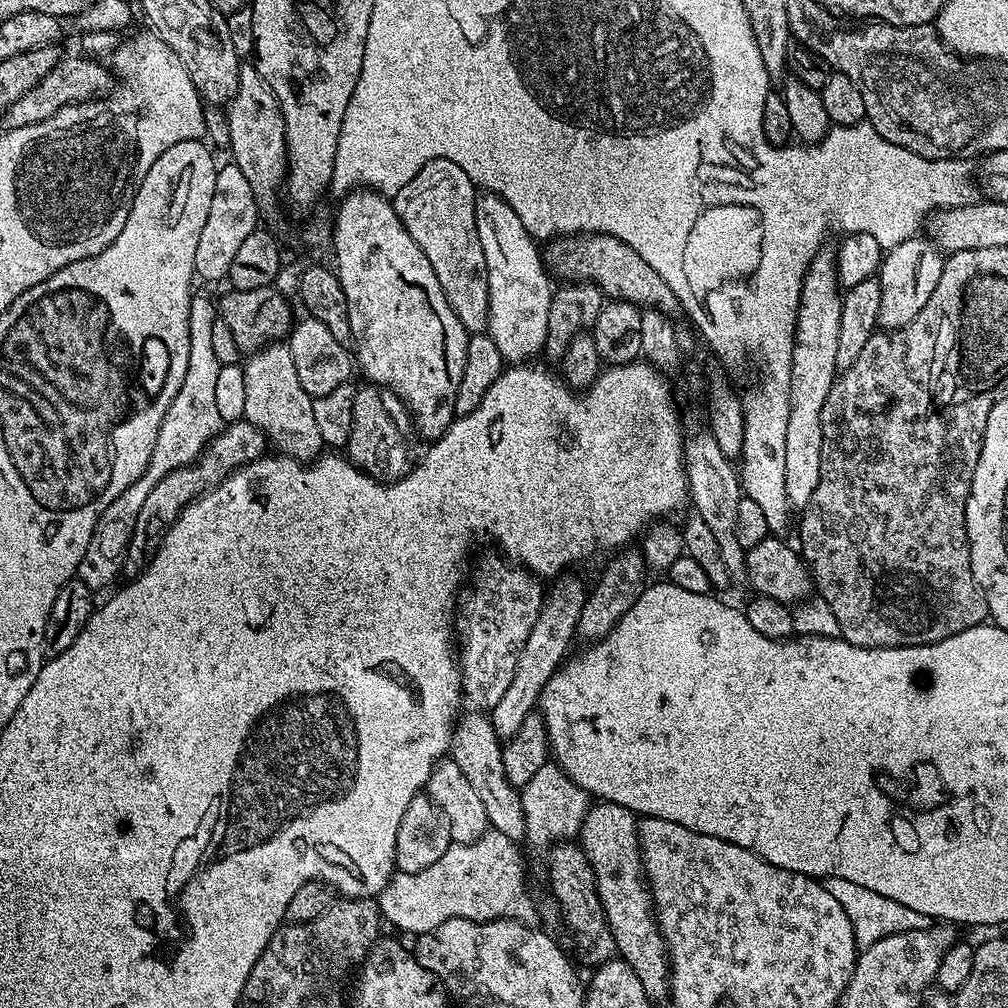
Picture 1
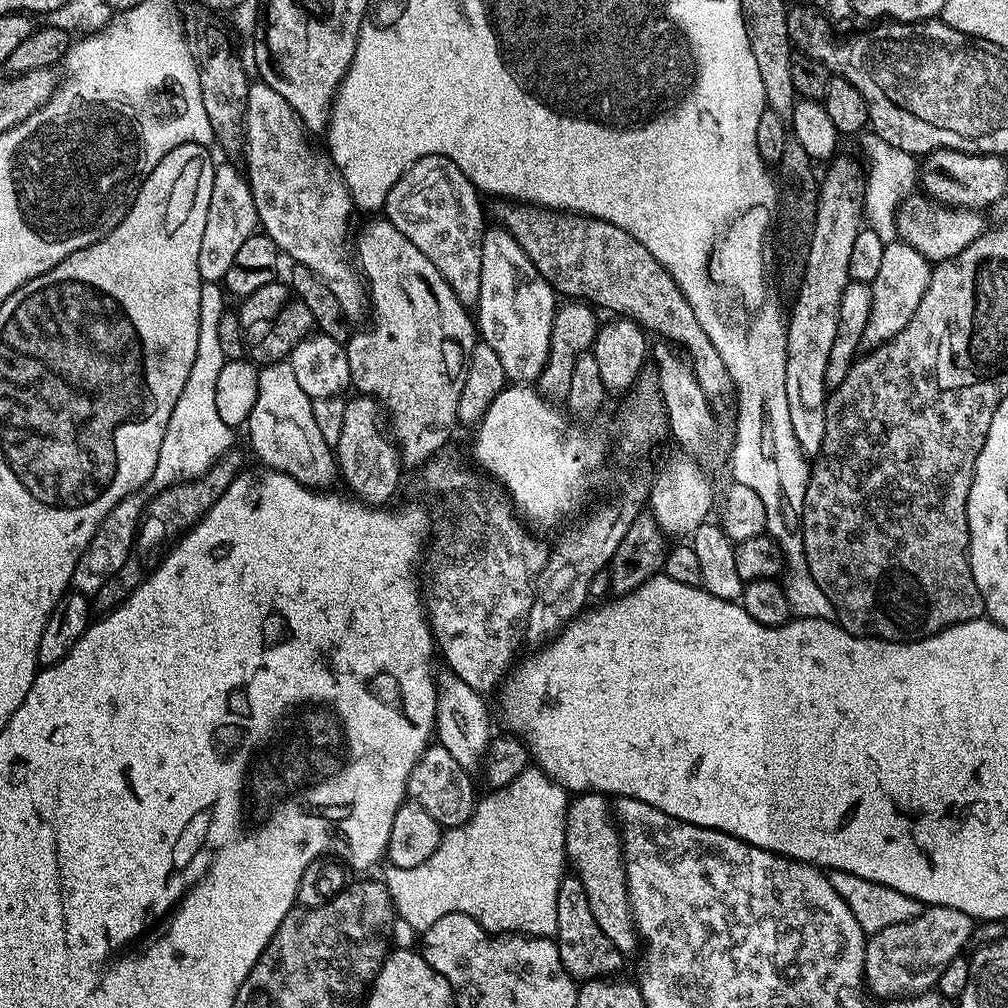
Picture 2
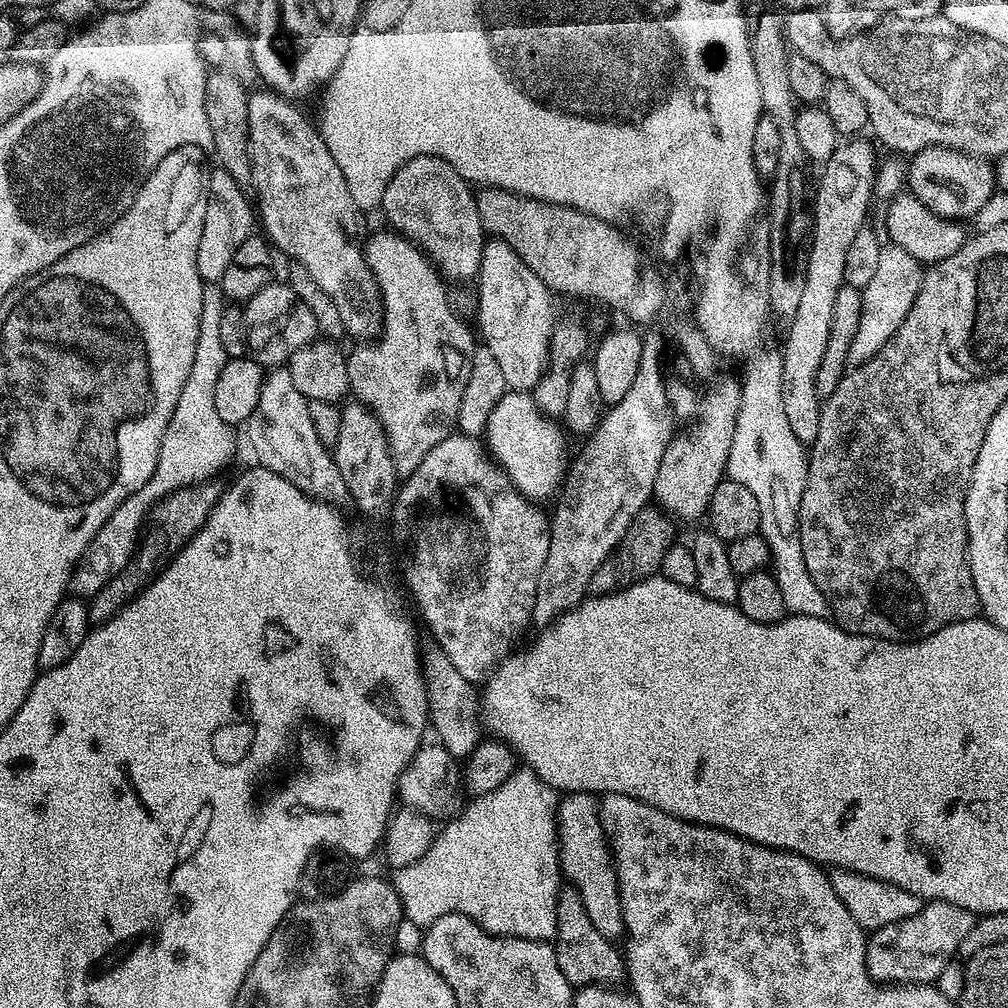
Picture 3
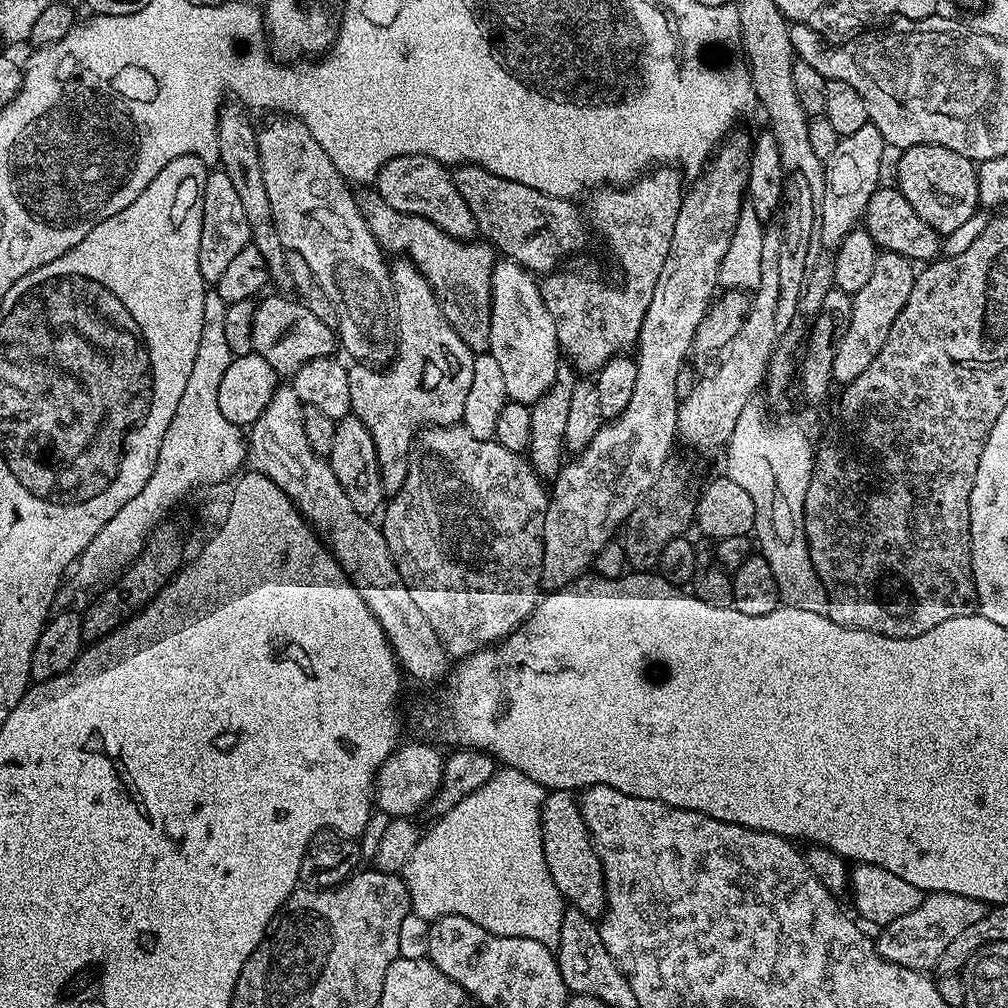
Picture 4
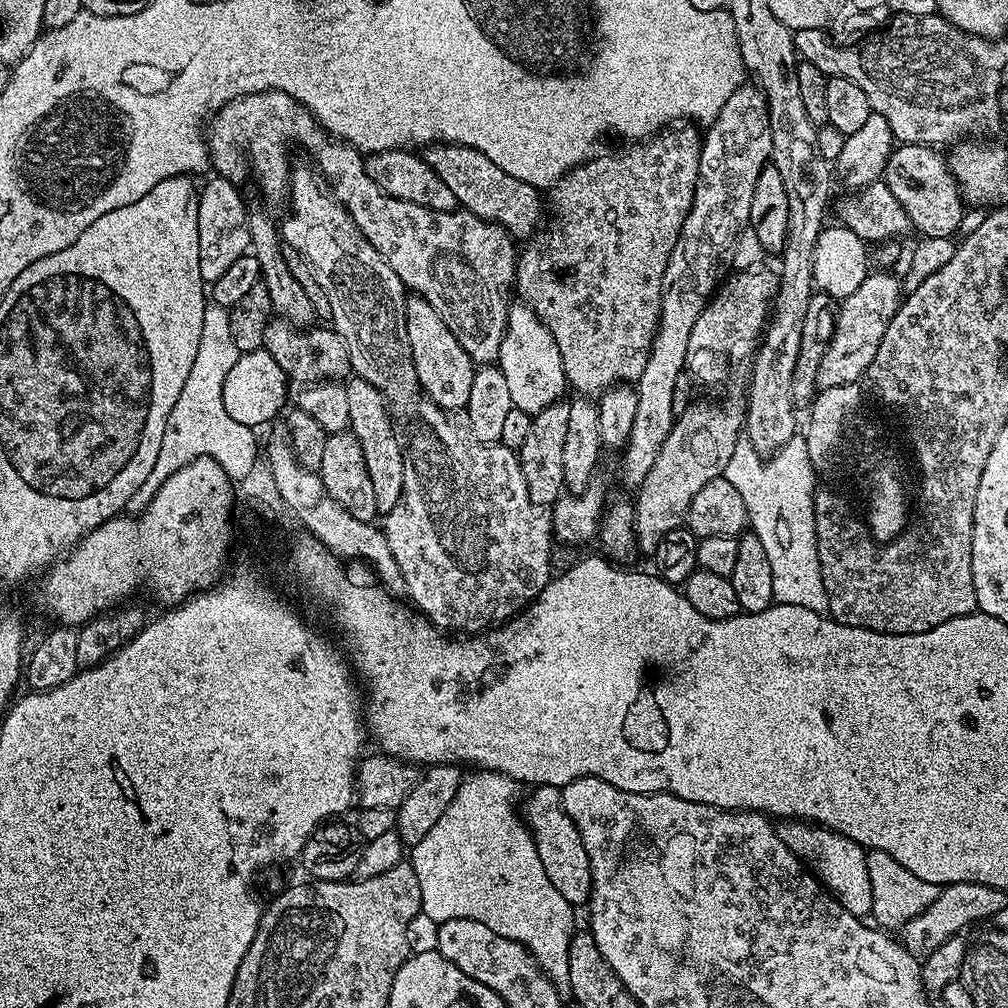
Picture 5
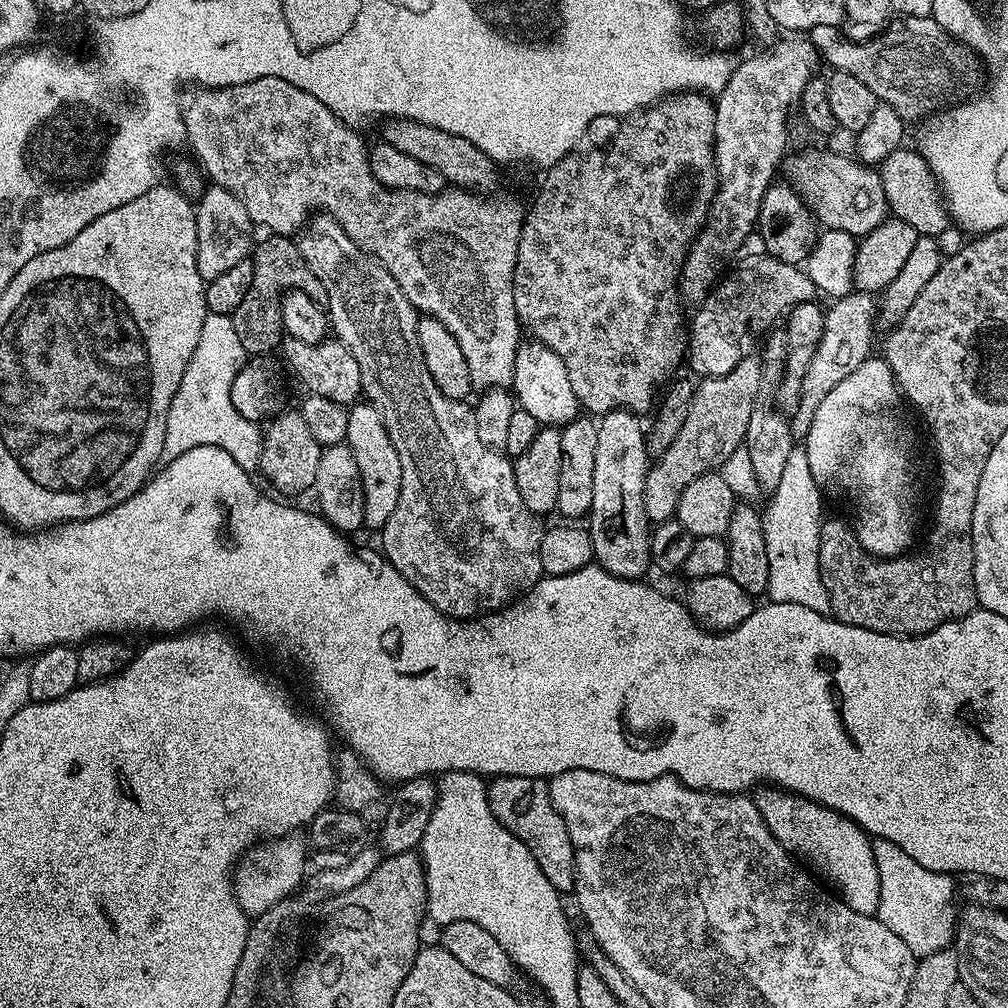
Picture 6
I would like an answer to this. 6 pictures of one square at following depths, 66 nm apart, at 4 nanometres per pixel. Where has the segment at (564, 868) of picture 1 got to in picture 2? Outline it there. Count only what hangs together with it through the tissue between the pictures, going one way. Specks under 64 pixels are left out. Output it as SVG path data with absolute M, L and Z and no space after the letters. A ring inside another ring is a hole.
M575 874L565 875L558 886L556 899L558 910L558 930L554 937L562 966L572 975L573 980L583 982L611 977L620 968L622 953L602 934L594 914L590 914L590 898L586 898L586 889Z

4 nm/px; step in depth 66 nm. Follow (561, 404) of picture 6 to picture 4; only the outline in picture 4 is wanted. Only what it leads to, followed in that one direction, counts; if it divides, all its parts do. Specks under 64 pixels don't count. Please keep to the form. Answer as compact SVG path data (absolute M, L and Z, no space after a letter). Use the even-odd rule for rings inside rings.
M501 259L492 267L492 313L490 314L490 342L488 351L502 369L502 379L506 381L506 394L513 404L531 406L535 400L542 398L546 390L556 380L556 370L562 362L560 343L556 341L556 323L546 310L546 302L540 293L537 277L520 264L510 259Z

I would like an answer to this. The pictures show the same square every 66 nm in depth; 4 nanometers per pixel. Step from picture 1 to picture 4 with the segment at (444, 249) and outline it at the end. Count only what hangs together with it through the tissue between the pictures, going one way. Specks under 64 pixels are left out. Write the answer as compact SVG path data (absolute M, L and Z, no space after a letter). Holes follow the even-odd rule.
M395 156L382 166L376 175L374 190L394 210L414 214L434 222L446 234L457 240L468 240L477 235L474 214L466 206L466 198L458 194L458 186L452 181L452 172L433 156Z

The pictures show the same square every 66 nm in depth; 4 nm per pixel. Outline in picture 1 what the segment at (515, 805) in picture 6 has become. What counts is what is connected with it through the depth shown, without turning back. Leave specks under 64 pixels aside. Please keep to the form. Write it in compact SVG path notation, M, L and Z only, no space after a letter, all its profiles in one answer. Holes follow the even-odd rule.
M609 800L593 803L580 827L578 843L594 870L598 898L602 898L602 910L606 914L606 922L610 922L610 934L614 934L619 959L625 960L630 970L638 974L638 979L642 981L642 990L646 990L648 997L654 1002L660 1002L670 992L668 947L664 945L664 936L656 924L652 893L648 881L644 879L644 857L640 855L636 813Z

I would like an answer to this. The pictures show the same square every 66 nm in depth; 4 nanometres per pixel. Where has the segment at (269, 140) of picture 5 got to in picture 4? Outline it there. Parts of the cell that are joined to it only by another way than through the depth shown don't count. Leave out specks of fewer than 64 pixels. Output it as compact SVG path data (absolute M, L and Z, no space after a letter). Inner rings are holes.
M364 190L364 193L359 193L358 203L360 206L360 213L366 218L366 222L370 226L370 234L374 234L374 238L379 242L381 249L385 253L391 254L391 252L400 252L396 254L403 254L410 261L413 268L417 268L424 277L430 282L430 286L434 290L434 294L438 298L438 306L442 310L442 314L446 314L446 322L450 322L450 326L454 326L454 330L458 334L458 338L462 338L462 342L466 342L466 346L473 354L479 354L488 351L488 343L490 342L490 314L492 313L492 267L498 262L497 253L494 251L491 244L487 242L479 242L480 244L472 244L476 242L469 242L468 240L457 240L455 236L446 234L438 226L434 226L434 222L430 222L426 218L421 216L415 216L414 214L406 214L405 212L399 212L394 210L394 206L386 206L386 202L381 198L375 190Z

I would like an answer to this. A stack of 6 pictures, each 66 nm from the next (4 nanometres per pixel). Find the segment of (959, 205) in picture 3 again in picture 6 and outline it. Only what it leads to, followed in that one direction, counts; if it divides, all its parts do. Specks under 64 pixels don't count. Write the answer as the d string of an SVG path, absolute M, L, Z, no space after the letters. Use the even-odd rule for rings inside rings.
M901 146L886 154L884 161L878 165L882 178L882 190L886 190L886 202L889 213L893 217L905 220L921 236L937 238L942 231L950 227L948 206L940 194L940 185L932 173L932 167L922 158L922 154L915 147Z

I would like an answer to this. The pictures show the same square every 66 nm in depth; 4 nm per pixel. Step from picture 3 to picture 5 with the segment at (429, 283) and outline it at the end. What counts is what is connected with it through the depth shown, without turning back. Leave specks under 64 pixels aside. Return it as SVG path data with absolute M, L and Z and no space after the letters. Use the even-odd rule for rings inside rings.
M412 294L405 299L406 338L410 342L410 354L414 358L414 370L425 394L440 408L464 410L468 407L470 386L474 382L476 368L470 354L462 350L458 338L450 334L450 326L442 322L442 314L420 296ZM352 378L344 384L346 398L350 405L350 431L358 438L362 446L362 454L366 457L366 470L370 472L370 483L374 489L374 506L377 513L386 514L398 506L398 498L402 498L404 485L404 449L398 439L398 433L392 426L391 419L386 418L383 411L376 412L378 393L370 382Z

